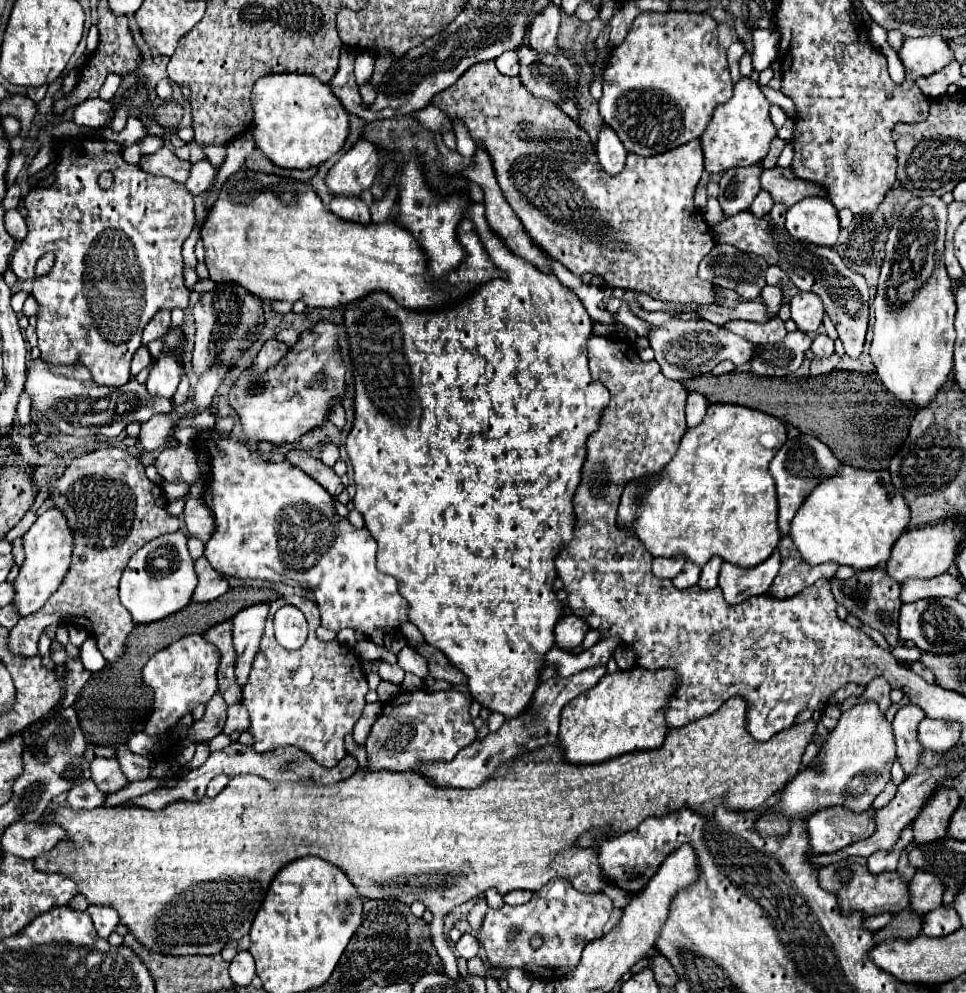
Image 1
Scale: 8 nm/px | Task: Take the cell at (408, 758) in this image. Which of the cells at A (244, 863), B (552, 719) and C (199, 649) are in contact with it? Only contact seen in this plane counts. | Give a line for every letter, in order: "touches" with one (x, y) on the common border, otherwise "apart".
A: touches (389, 770)
B: touches (443, 760)
C: apart

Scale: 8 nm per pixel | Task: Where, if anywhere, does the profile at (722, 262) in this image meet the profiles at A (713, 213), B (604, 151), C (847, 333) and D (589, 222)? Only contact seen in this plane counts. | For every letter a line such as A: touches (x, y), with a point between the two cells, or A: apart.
A: apart
B: apart
C: touches (735, 247)
D: touches (698, 266)

